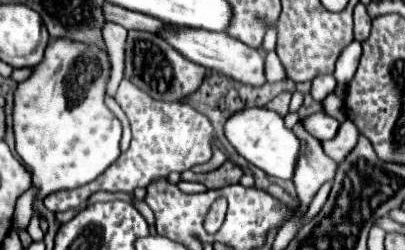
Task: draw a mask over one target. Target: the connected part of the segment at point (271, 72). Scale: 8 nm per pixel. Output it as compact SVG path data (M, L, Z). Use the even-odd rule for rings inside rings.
M268 52L268 54L266 54L264 74L266 74L266 80L268 80L268 82L278 82L278 80L284 80L284 78L286 78L278 54L274 54L274 52Z

